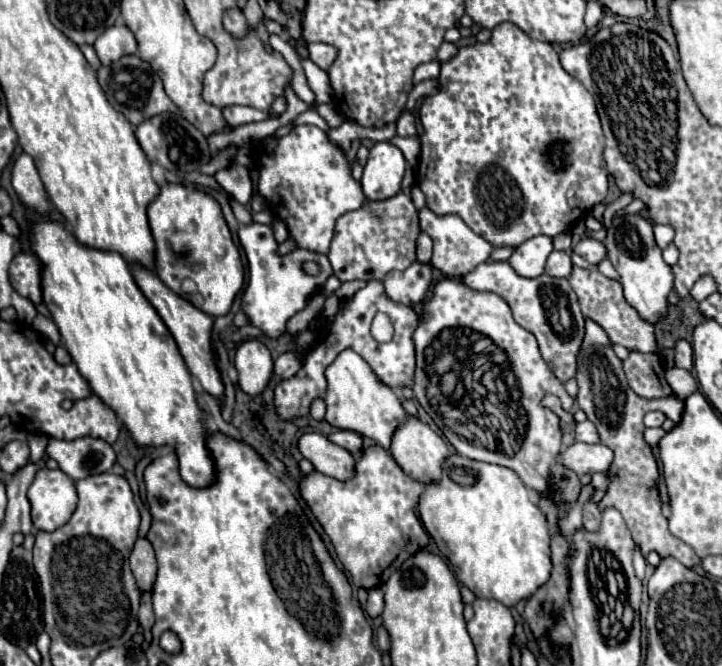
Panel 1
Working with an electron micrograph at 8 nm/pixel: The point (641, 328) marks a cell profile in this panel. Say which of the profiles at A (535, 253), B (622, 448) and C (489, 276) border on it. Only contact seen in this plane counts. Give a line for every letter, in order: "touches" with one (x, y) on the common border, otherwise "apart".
A: apart
B: touches (601, 327)
C: touches (576, 296)

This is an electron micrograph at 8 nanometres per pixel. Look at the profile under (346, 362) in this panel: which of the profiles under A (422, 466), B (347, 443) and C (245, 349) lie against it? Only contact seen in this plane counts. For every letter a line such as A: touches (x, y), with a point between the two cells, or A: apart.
A: touches (396, 430)
B: touches (350, 430)
C: apart

